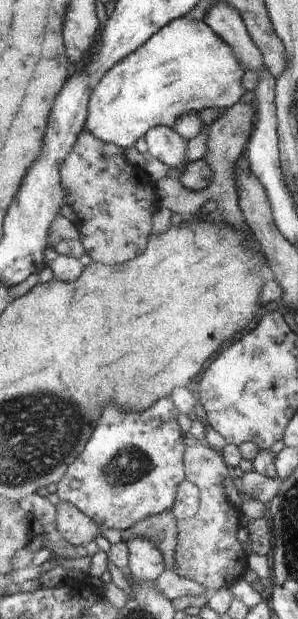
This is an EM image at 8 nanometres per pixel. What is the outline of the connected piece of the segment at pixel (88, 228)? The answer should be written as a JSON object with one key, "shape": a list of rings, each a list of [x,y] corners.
{"shape":[[[92,131],[80,135],[76,147],[63,165],[67,203],[72,206],[82,233],[87,261],[122,265],[140,255],[150,243],[152,215],[158,209],[158,195],[148,172],[126,163],[120,147],[96,137]]]}

